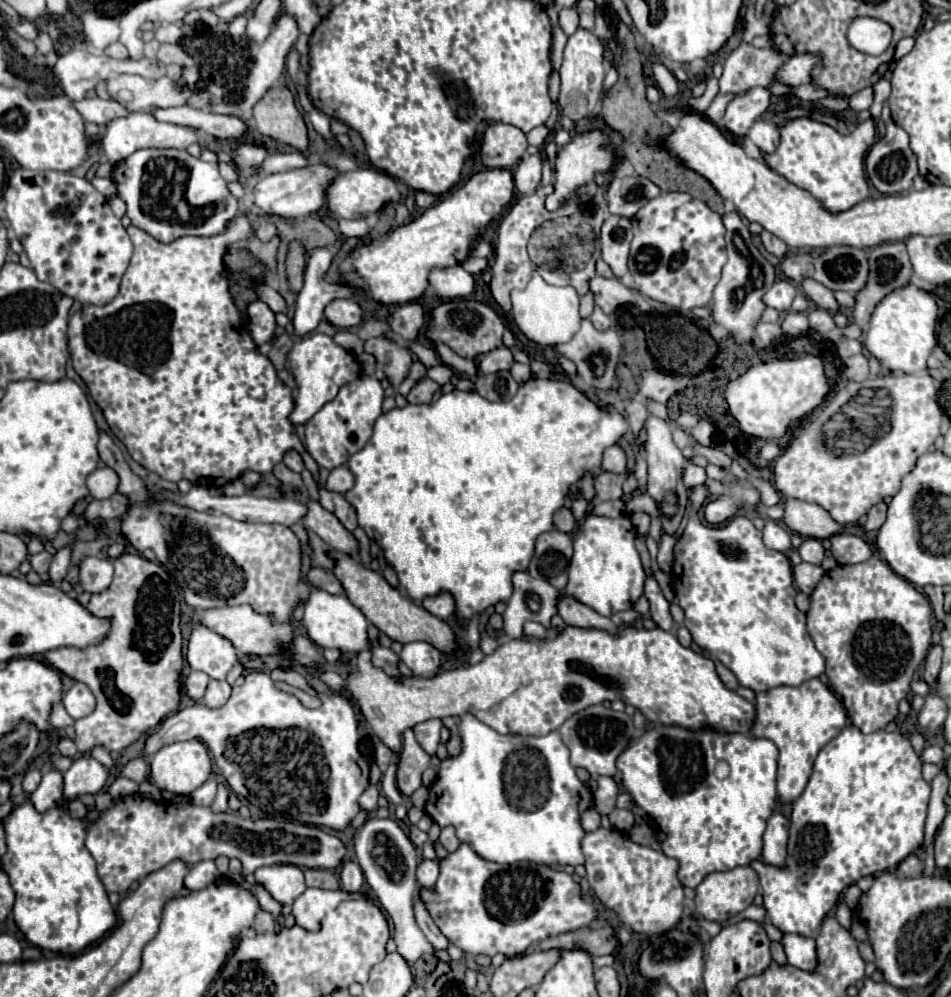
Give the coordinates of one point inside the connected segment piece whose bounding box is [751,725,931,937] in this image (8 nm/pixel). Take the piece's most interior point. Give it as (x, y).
(862, 812)

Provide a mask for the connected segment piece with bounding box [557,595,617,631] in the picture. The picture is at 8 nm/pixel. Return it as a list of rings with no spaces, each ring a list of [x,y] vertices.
[[[561,595],[561,599],[557,601],[557,611],[563,617],[563,621],[567,625],[573,627],[589,627],[589,629],[607,629],[607,631],[617,631],[617,627],[611,623],[609,617],[599,615],[597,611],[593,611],[591,607],[579,603],[575,597],[569,595]]]

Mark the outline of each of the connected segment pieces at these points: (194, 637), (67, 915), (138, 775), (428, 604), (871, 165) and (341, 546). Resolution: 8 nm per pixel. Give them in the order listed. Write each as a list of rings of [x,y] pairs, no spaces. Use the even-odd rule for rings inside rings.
[[[197,621],[189,639],[187,661],[191,669],[205,671],[211,679],[225,679],[237,661],[237,651],[229,639],[223,639]]]
[[[25,799],[1,819],[1,825],[5,829],[7,843],[7,853],[1,857],[1,863],[9,875],[11,887],[17,893],[13,917],[17,927],[33,945],[65,955],[77,955],[93,941],[103,937],[109,929],[113,929],[117,917],[107,899],[107,891],[97,877],[95,861],[85,849],[85,823],[81,819],[71,817],[65,807],[51,807],[51,811],[39,813],[35,811],[33,803]]]
[[[137,757],[137,759],[131,759],[125,767],[123,767],[123,771],[121,771],[125,777],[129,777],[129,779],[133,779],[135,783],[141,783],[141,781],[145,781],[147,779],[147,775],[149,775],[149,763],[147,763],[147,759],[145,757]]]
[[[441,593],[441,595],[437,595],[437,597],[427,597],[427,599],[423,599],[423,603],[421,603],[431,615],[435,615],[435,617],[439,617],[439,619],[449,619],[451,615],[453,615],[453,609],[455,609],[455,601],[453,601],[453,597],[449,595],[449,593]]]
[[[893,121],[889,123],[885,137],[869,149],[865,171],[881,193],[907,191],[919,175],[915,153],[909,147],[909,135]]]
[[[307,501],[307,515],[303,517],[303,525],[311,531],[315,531],[323,541],[327,541],[327,545],[335,551],[341,553],[349,553],[349,555],[357,555],[359,545],[355,541],[355,537],[339,523],[339,519],[329,513],[327,509],[323,509],[317,501]]]

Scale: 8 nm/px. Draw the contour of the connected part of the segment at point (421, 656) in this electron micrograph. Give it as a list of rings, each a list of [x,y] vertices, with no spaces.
[[[425,641],[405,643],[401,651],[401,661],[419,677],[433,677],[441,665],[441,653]]]

